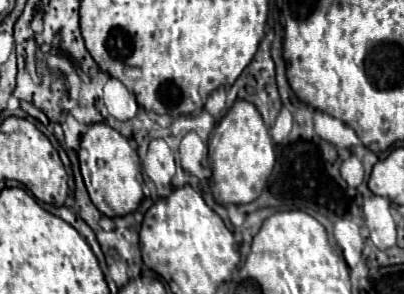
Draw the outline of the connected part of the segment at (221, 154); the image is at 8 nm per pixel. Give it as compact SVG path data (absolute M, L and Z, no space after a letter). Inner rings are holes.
M235 101L229 113L217 125L208 144L208 155L211 155L213 167L211 179L213 197L217 203L223 205L251 203L261 195L275 165L275 149L269 129L265 127L255 105L249 101ZM225 117L229 121L225 121Z

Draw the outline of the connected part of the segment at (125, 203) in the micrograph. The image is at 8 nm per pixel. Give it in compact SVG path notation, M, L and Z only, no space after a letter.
M95 123L82 137L78 150L81 175L90 199L107 217L133 213L143 199L143 175L137 145L107 123Z

